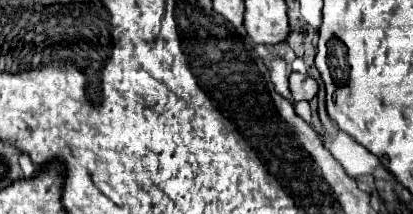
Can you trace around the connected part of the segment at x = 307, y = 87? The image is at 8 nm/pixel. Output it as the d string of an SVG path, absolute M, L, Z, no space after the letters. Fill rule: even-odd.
M293 72L289 76L289 90L291 90L291 96L293 96L295 102L311 100L317 94L317 82L307 74Z

